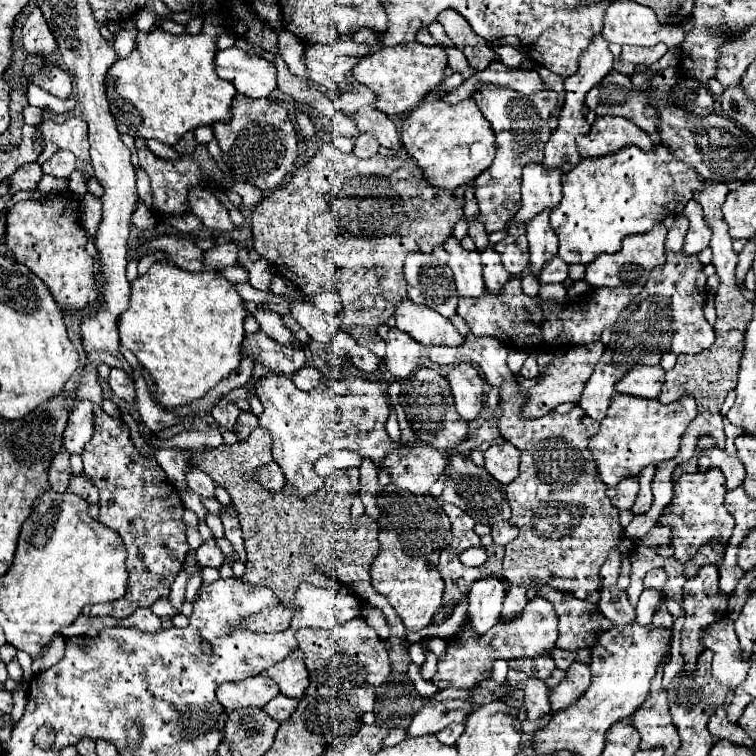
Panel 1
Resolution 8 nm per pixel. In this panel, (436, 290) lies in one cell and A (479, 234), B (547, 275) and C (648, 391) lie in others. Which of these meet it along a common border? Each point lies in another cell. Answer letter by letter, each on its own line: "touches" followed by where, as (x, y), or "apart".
A: apart
B: apart
C: apart

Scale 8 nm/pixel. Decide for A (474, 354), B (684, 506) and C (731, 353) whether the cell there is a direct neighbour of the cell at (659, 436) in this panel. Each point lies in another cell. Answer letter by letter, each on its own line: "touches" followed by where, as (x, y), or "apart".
A: touches (594, 459)
B: apart
C: touches (686, 427)

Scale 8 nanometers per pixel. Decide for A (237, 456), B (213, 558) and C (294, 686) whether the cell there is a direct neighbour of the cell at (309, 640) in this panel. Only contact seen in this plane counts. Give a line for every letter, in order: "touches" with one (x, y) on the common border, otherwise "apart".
A: touches (388, 657)
B: apart
C: touches (304, 665)

